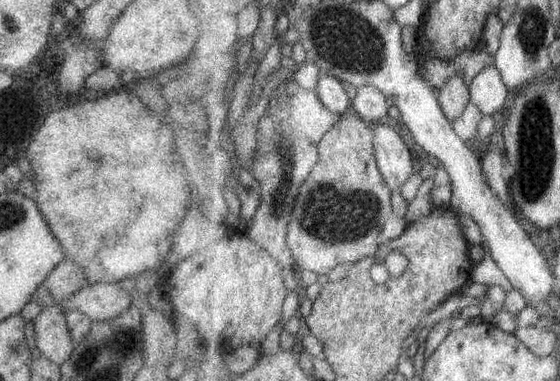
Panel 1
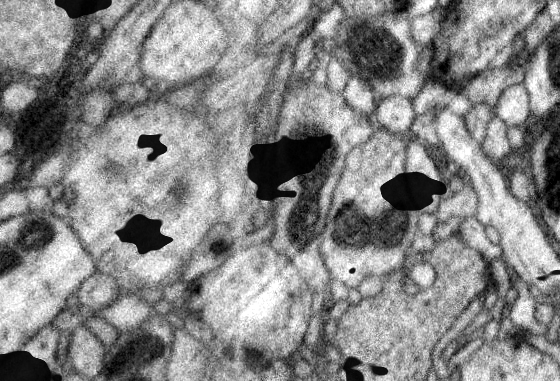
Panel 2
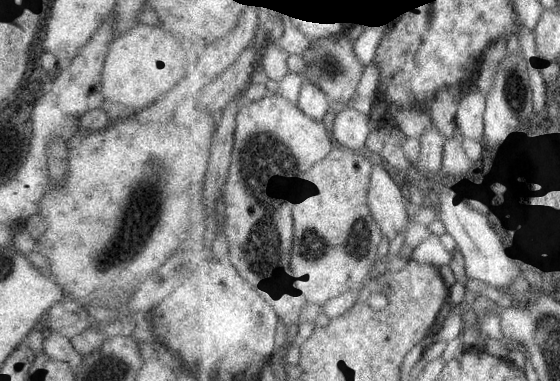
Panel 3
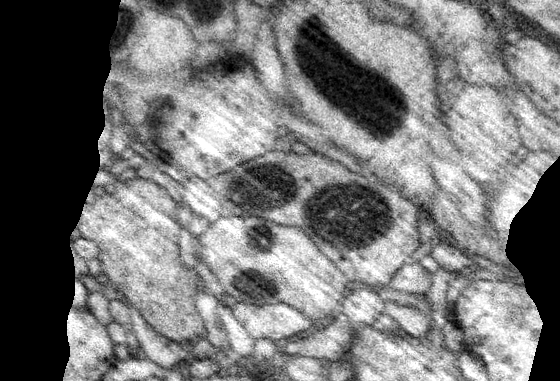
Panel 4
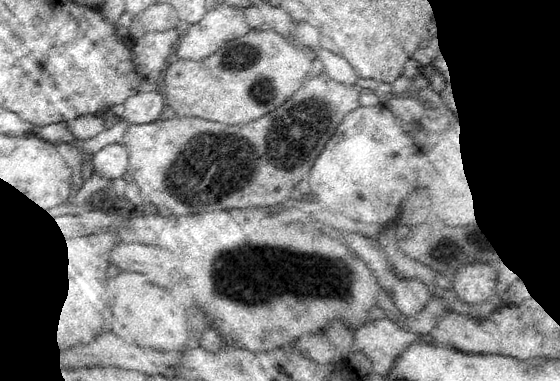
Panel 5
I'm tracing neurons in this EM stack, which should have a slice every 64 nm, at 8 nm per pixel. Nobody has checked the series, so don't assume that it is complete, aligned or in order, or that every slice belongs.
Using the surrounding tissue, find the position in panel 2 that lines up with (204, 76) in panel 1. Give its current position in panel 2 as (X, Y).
(228, 88)

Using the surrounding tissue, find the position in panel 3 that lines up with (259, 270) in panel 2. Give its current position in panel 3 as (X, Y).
(221, 290)

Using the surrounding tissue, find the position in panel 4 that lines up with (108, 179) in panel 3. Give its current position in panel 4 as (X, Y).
(387, 58)

